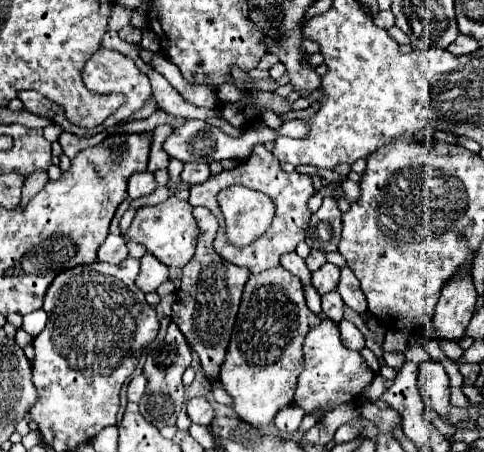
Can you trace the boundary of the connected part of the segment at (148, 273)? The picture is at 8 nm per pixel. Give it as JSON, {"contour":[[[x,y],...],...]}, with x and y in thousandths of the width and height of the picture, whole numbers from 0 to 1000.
{"contour":[[[298,562],[289,571],[289,606],[281,615],[281,633],[298,650],[306,650],[306,646],[322,646],[322,637],[343,619],[347,619],[347,588],[314,571],[314,562]]]}

